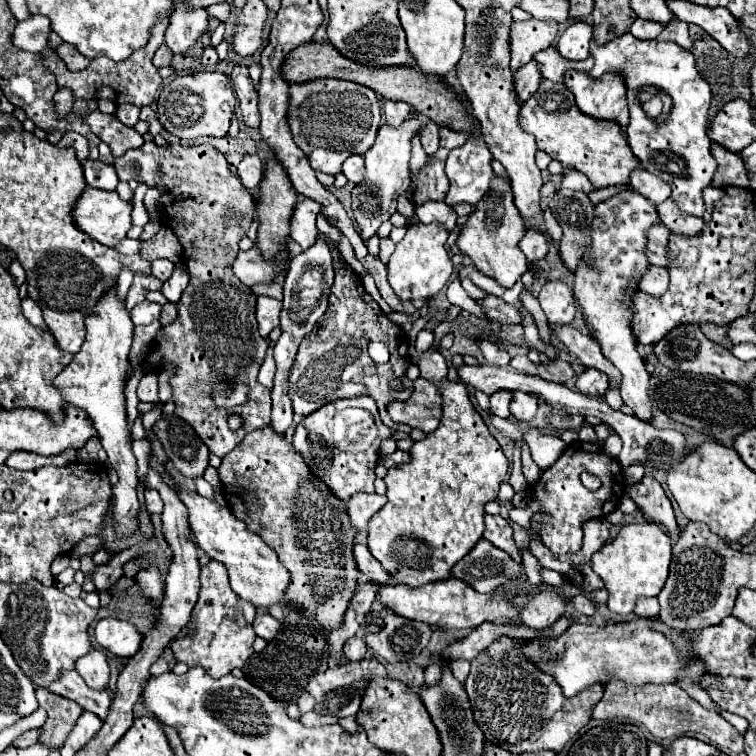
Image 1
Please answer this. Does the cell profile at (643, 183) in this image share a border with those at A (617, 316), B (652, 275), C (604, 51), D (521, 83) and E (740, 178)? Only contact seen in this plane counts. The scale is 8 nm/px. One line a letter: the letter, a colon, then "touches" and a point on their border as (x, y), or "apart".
A: touches (644, 196)
B: apart
C: touches (658, 177)
D: apart
E: apart

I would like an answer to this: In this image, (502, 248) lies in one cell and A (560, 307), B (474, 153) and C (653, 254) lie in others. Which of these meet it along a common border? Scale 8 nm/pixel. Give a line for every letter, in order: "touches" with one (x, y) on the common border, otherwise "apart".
A: apart
B: touches (484, 192)
C: apart

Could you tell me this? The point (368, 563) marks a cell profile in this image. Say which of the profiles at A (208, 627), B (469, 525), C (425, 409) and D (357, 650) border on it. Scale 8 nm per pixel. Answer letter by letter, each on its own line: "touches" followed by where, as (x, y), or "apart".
A: apart
B: touches (378, 561)
C: apart
D: apart

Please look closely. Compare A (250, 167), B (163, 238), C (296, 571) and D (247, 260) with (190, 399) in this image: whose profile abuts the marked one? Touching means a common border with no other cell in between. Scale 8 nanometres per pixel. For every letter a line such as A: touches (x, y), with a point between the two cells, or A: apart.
A: touches (244, 184)
B: touches (177, 238)
C: touches (244, 437)
D: touches (234, 272)

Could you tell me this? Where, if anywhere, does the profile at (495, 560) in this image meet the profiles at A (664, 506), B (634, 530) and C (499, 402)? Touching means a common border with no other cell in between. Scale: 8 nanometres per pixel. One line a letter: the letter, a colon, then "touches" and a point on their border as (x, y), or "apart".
A: apart
B: apart
C: apart

